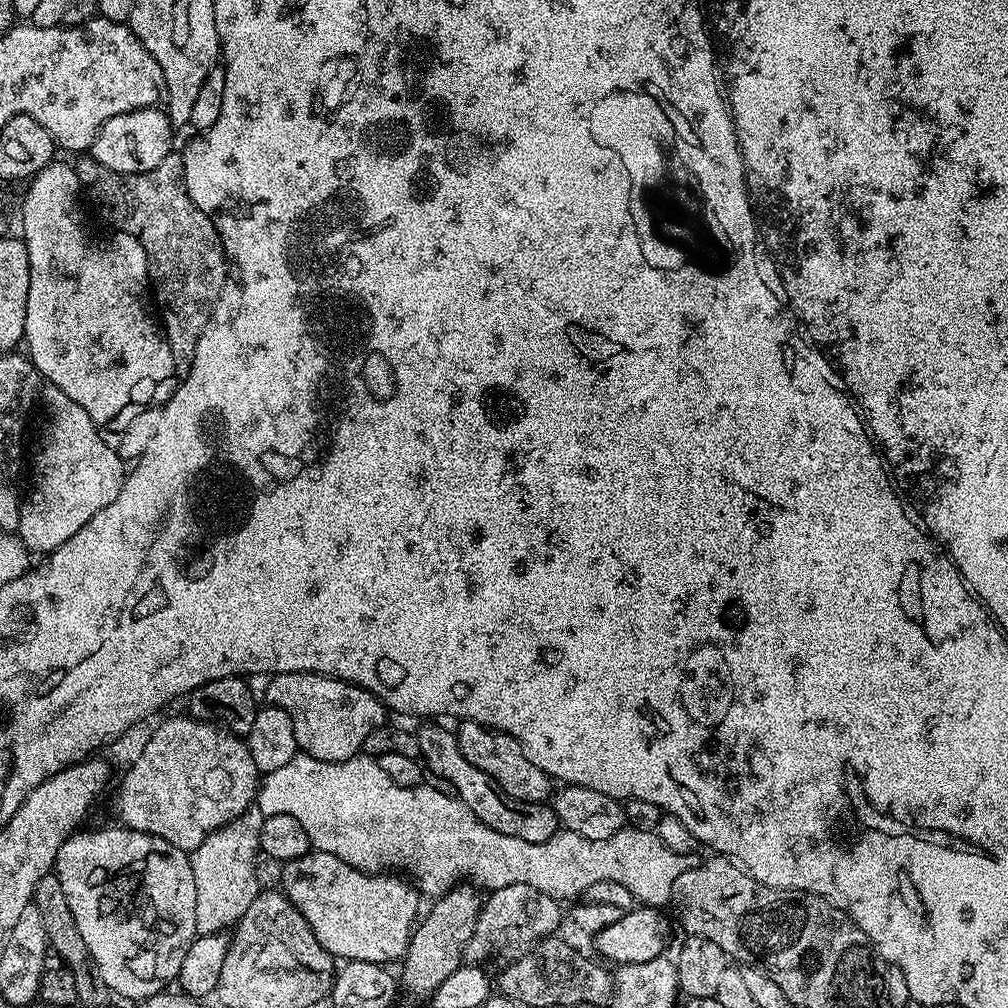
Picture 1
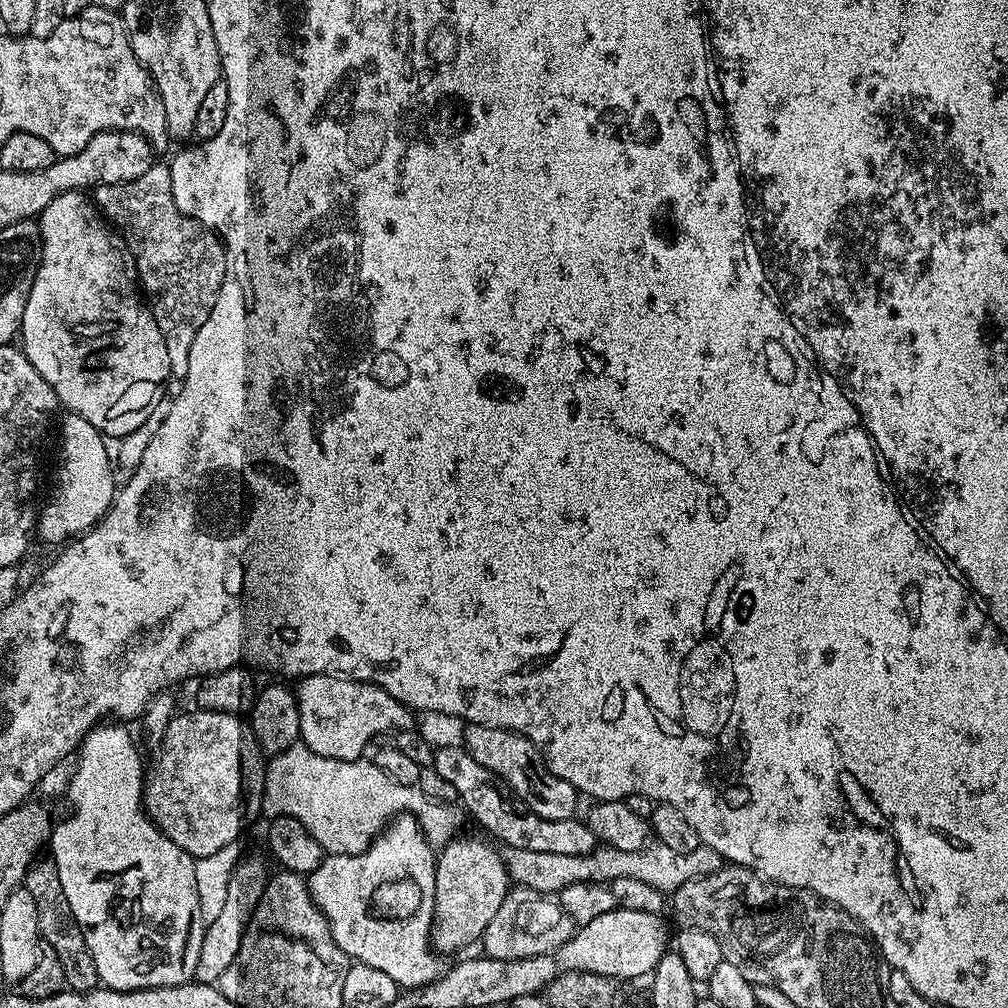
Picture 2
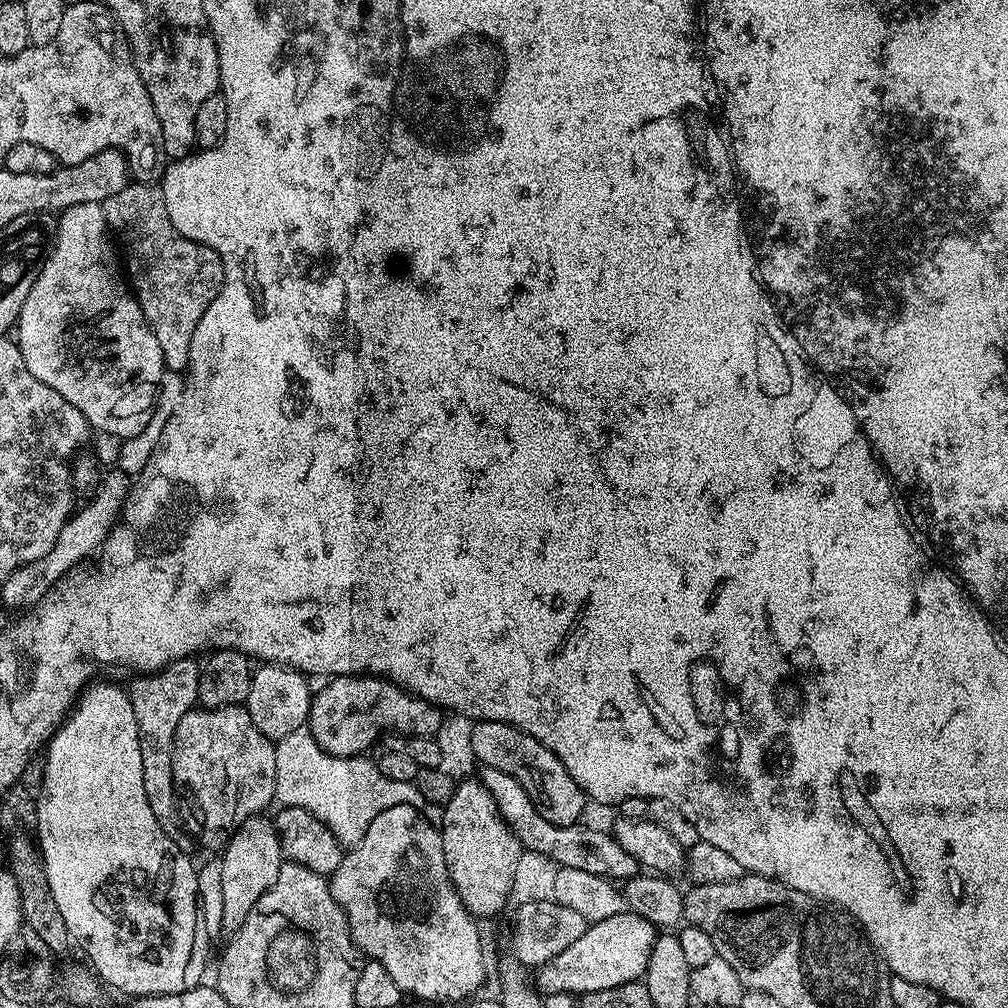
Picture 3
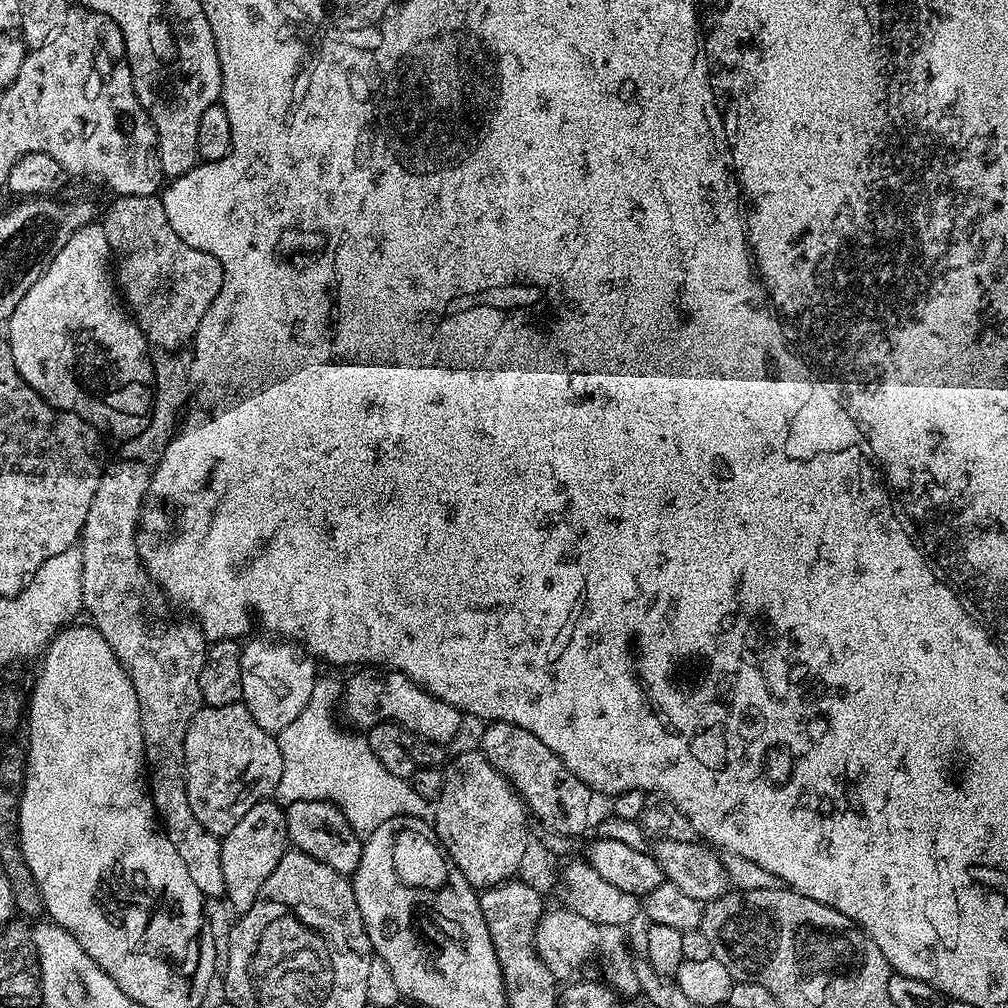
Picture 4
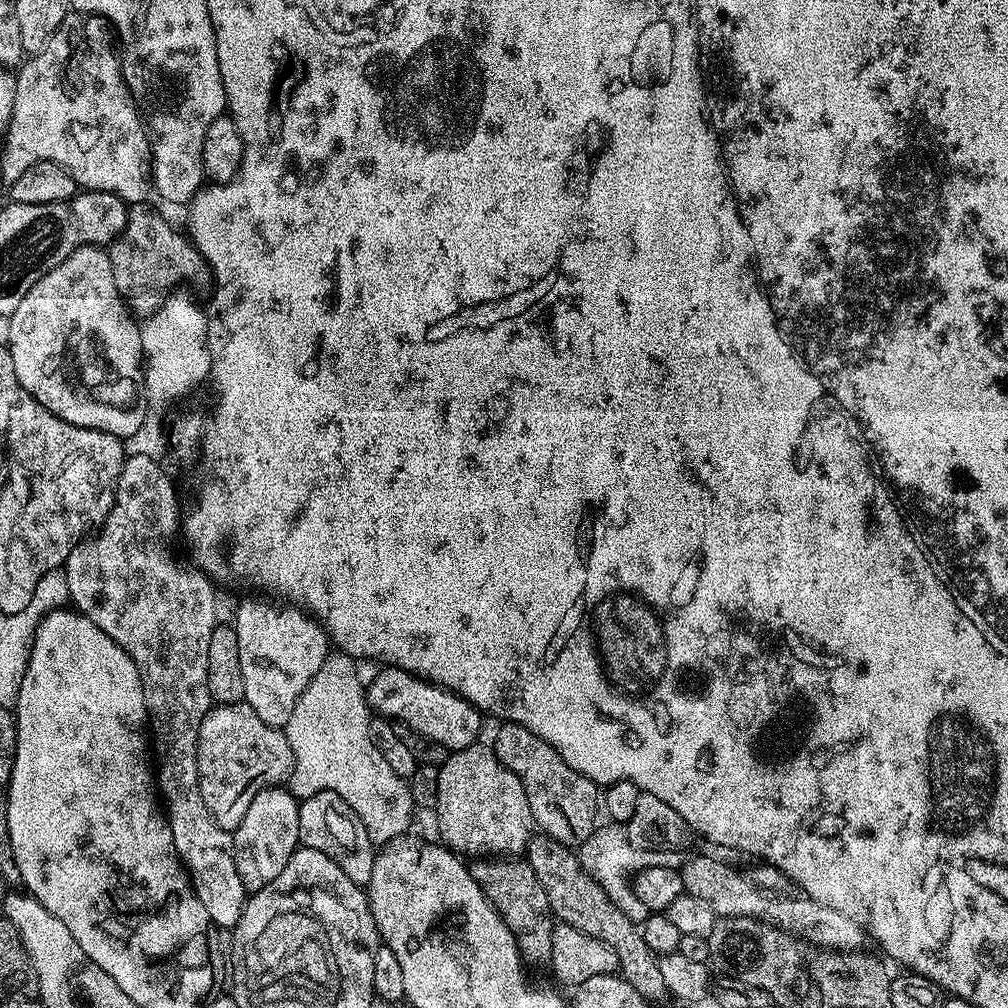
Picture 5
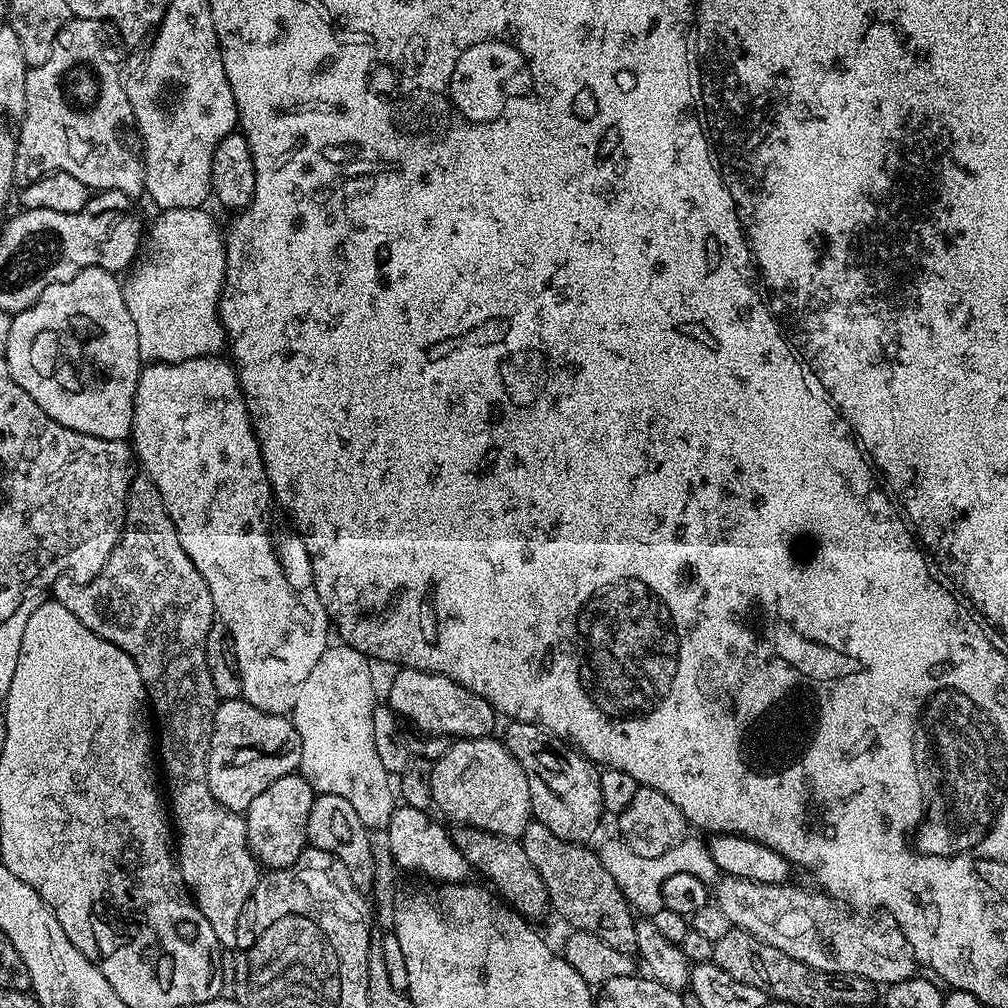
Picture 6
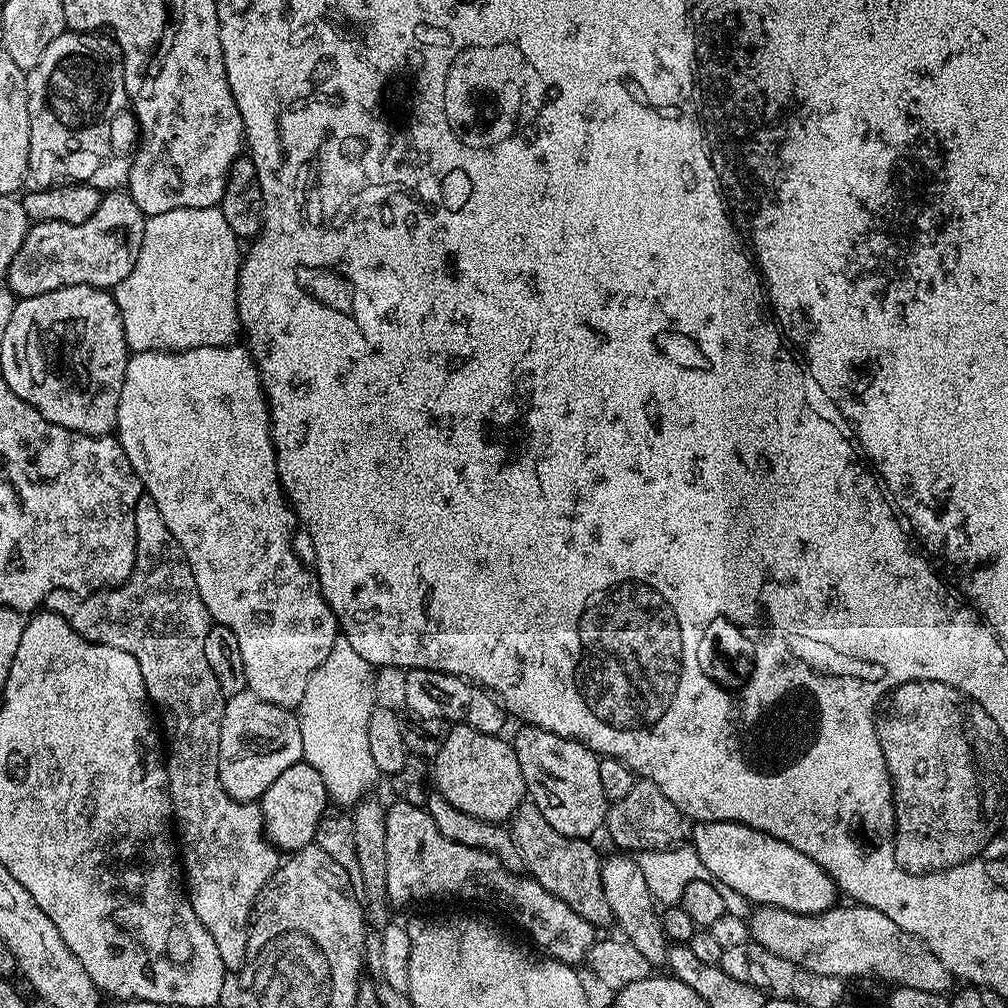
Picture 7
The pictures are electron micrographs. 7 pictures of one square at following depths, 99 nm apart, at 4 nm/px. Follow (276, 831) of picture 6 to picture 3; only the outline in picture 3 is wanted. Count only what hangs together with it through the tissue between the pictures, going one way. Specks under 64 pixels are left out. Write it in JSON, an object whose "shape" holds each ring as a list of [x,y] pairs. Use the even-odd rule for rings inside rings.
{"shape":[[[267,815],[251,816],[232,835],[219,853],[218,863],[222,870],[222,929],[225,933],[237,932],[246,922],[254,904],[274,882],[278,882],[278,870],[286,863],[276,825]]]}

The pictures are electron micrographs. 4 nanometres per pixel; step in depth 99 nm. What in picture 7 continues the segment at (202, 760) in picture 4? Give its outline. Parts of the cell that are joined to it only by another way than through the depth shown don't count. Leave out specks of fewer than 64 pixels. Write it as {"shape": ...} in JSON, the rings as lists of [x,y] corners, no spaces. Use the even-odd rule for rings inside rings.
{"shape":[[[247,690],[225,699],[218,742],[218,778],[230,798],[259,801],[278,774],[303,758],[300,717],[293,709],[274,706],[274,702],[266,702],[266,698]]]}

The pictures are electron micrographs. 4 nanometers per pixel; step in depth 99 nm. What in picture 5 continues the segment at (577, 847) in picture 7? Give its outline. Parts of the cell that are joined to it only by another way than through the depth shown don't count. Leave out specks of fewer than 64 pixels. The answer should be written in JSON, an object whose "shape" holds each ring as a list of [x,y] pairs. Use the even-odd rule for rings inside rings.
{"shape":[[[543,834],[533,835],[526,845],[526,859],[529,866],[538,874],[538,882],[542,882],[542,890],[546,890],[546,898],[550,898],[553,917],[559,923],[569,924],[582,930],[590,938],[598,938],[618,954],[618,972],[626,982],[634,986],[640,995],[648,1002],[665,998],[667,993],[666,982],[662,982],[662,970],[657,953],[646,946],[641,925],[635,924],[586,874],[579,855],[569,845],[558,842],[554,838]]]}

